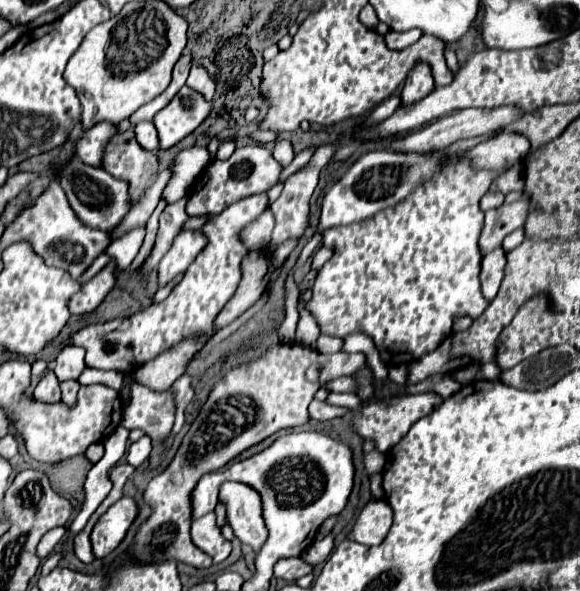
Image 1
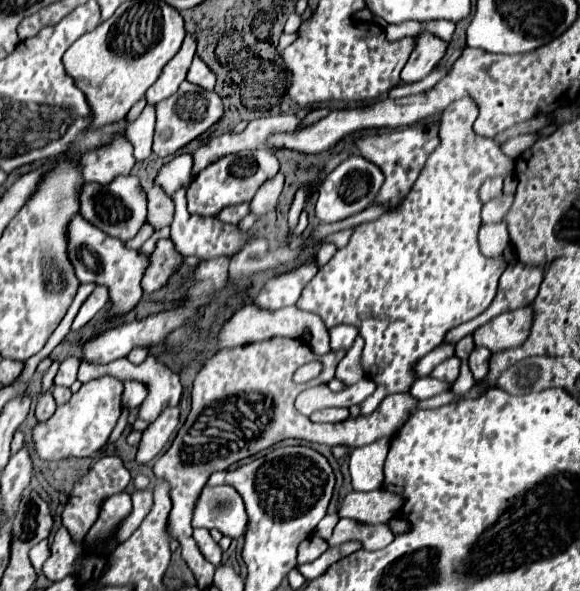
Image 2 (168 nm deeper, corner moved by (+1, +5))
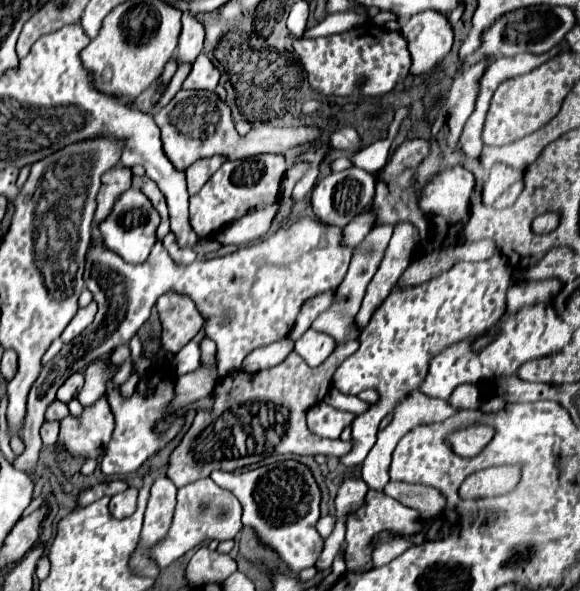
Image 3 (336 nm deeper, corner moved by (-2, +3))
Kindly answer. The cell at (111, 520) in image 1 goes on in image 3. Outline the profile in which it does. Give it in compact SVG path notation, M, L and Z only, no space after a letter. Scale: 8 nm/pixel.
M128 488L126 492L120 492L120 494L112 496L112 500L110 500L110 512L116 518L130 516L136 510L136 496L138 496L136 488Z

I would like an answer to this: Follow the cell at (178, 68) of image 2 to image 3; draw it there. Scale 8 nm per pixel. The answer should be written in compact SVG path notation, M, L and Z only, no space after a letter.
M184 14L182 16L182 34L180 34L180 42L178 42L176 62L178 64L192 64L196 60L196 56L202 52L202 46L204 46L202 24L192 14Z

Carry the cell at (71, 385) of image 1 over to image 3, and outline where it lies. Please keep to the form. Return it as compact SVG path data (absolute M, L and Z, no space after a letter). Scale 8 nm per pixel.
M54 400L50 406L48 406L48 410L46 410L46 420L60 420L60 418L64 418L64 416L68 416L68 404L64 404L64 402L60 402L60 400Z

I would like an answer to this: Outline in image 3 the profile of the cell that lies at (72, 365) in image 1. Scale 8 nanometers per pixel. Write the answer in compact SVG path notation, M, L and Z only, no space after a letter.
M82 372L72 374L72 376L60 386L60 390L58 390L58 400L62 400L62 402L70 402L70 400L78 394L78 390L82 388L82 384L84 384L84 376L82 376Z

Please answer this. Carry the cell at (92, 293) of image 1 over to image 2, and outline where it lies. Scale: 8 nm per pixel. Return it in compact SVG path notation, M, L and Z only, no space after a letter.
M97 286L97 288L93 290L93 294L83 302L81 310L77 312L77 316L75 316L73 324L71 324L71 332L81 330L81 328L105 306L105 302L107 302L107 292L105 292L105 288Z

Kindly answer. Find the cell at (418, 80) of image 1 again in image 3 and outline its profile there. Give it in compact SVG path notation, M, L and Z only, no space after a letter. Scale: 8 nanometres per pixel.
M434 10L412 16L402 26L402 36L408 40L412 76L420 76L436 68L452 48L452 28L448 18Z

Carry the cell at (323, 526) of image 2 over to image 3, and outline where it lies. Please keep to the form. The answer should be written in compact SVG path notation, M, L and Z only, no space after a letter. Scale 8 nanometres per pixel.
M324 516L324 518L318 520L318 524L316 524L318 528L316 528L316 530L318 530L318 534L320 534L322 538L328 538L328 536L332 534L332 526L334 526L334 524L336 524L336 518L334 518L334 516Z

